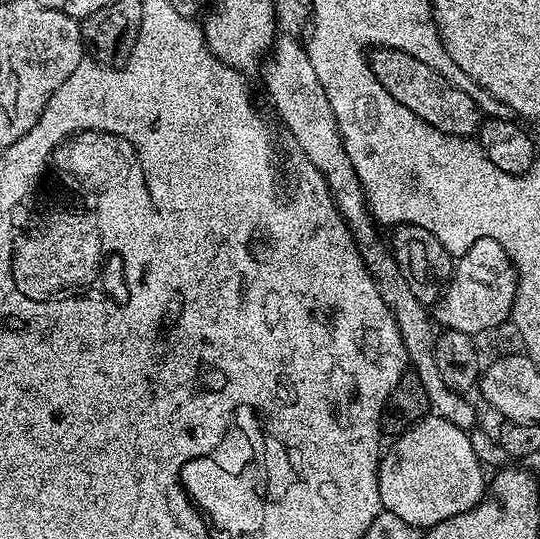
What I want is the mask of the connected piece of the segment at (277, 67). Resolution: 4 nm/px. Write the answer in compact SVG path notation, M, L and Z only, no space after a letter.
M275 36L273 46L261 66L261 73L279 119L286 124L286 129L294 136L295 143L306 152L306 157L310 160L307 162L328 183L330 193L334 196L334 205L354 236L354 242L358 245L366 270L372 275L374 286L378 288L380 299L384 299L396 319L400 339L406 348L409 368L419 376L420 383L424 385L430 400L430 409L437 416L448 419L448 423L456 427L467 431L475 428L473 407L466 402L467 398L463 394L452 391L452 387L444 383L440 370L436 367L434 358L436 329L428 316L427 306L422 305L420 299L416 299L416 295L412 295L412 287L400 271L398 260L384 244L384 237L382 241L381 235L378 234L379 226L370 211L370 202L367 201L360 179L352 167L352 159L348 159L348 151L342 142L342 132L336 123L336 115L332 115L332 105L324 95L324 87L320 79L316 79L316 71L312 67L312 59L306 54L305 44L297 37Z

